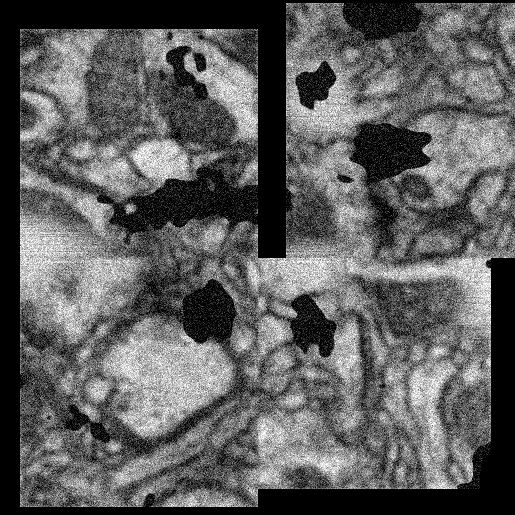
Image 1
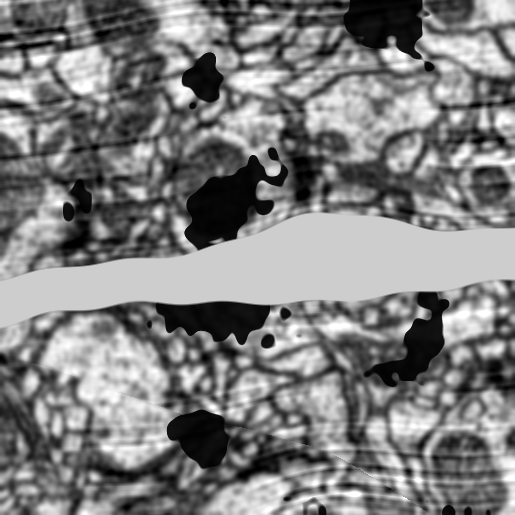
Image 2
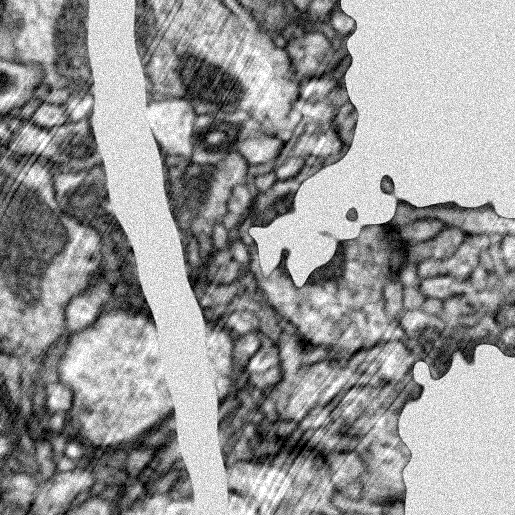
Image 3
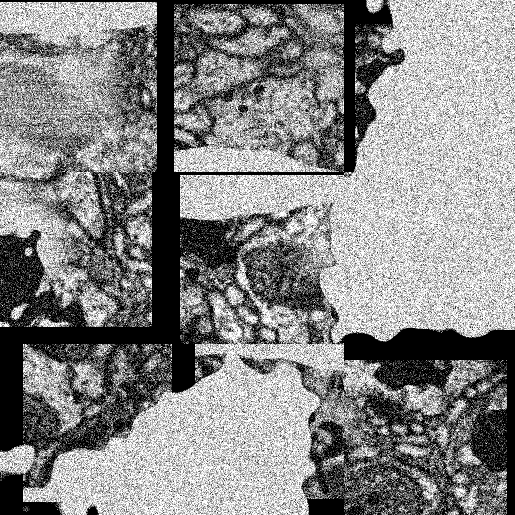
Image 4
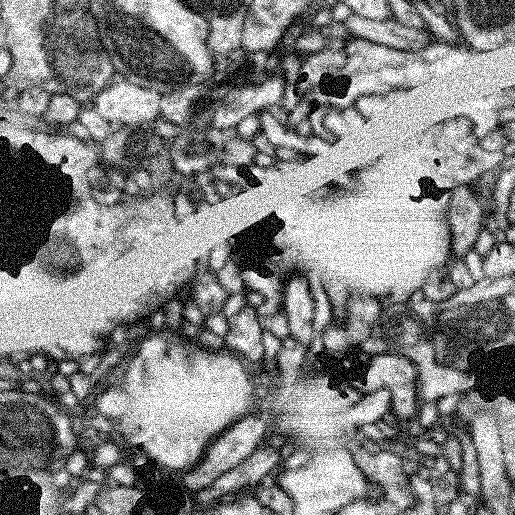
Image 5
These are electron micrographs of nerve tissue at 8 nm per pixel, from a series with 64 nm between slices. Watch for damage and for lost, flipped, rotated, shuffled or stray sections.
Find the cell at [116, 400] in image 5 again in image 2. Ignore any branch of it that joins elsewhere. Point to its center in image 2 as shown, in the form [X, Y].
[77, 418]

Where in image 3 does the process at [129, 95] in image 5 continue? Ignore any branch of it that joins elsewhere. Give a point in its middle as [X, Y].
[171, 124]

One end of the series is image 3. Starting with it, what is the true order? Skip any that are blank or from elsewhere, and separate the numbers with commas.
3, 2, 1, 4, 5

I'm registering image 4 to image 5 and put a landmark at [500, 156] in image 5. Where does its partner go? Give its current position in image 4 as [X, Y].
[333, 111]

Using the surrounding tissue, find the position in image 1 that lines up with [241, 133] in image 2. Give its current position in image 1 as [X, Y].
[325, 171]

